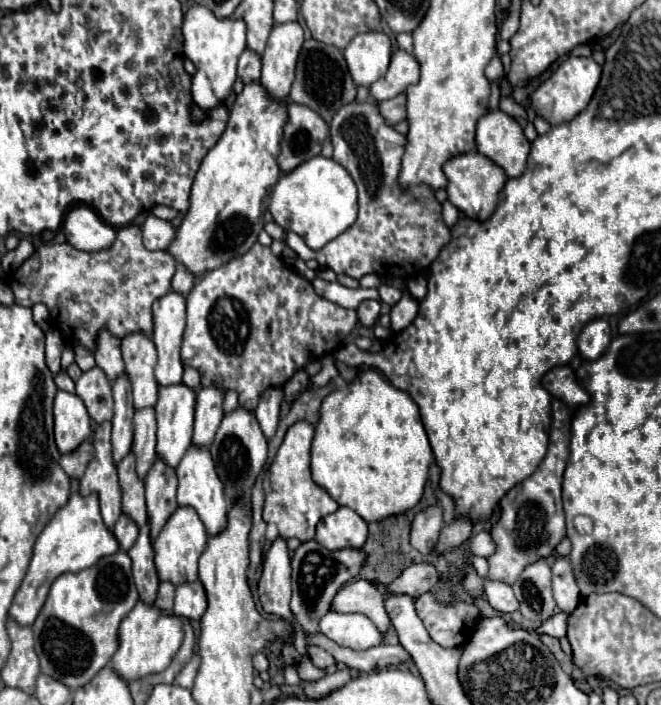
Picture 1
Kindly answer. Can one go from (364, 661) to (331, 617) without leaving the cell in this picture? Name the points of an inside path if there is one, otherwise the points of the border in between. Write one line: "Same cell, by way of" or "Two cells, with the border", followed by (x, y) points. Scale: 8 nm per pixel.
Two cells, with the border (320, 631), (327, 638), (333, 640), (335, 644), (356, 651), (368, 650), (386, 641)

